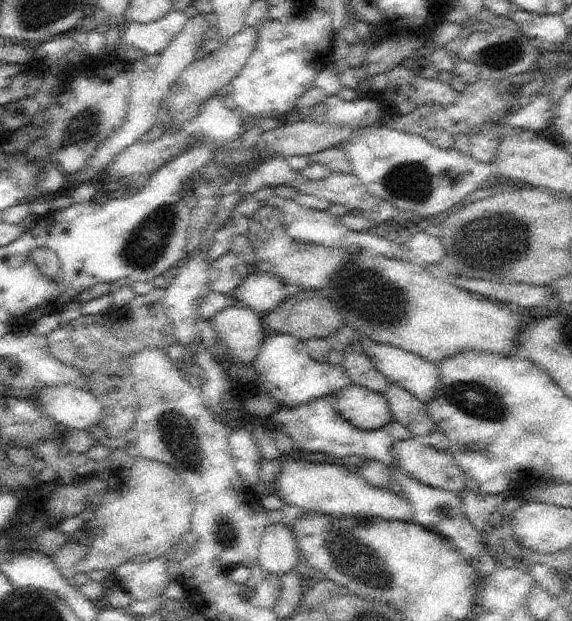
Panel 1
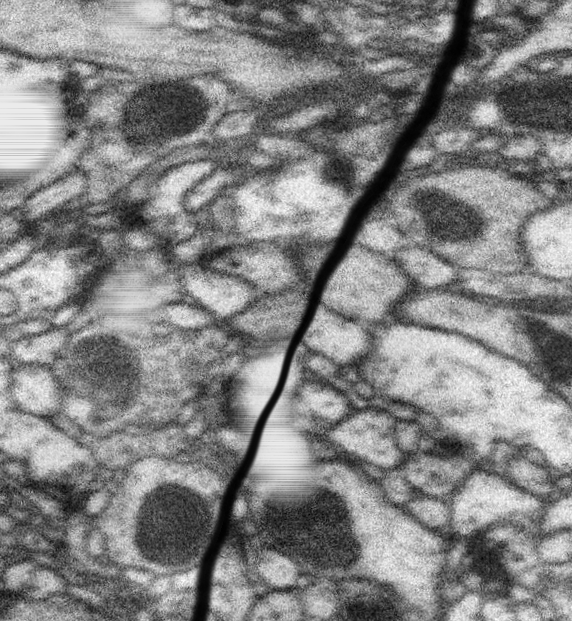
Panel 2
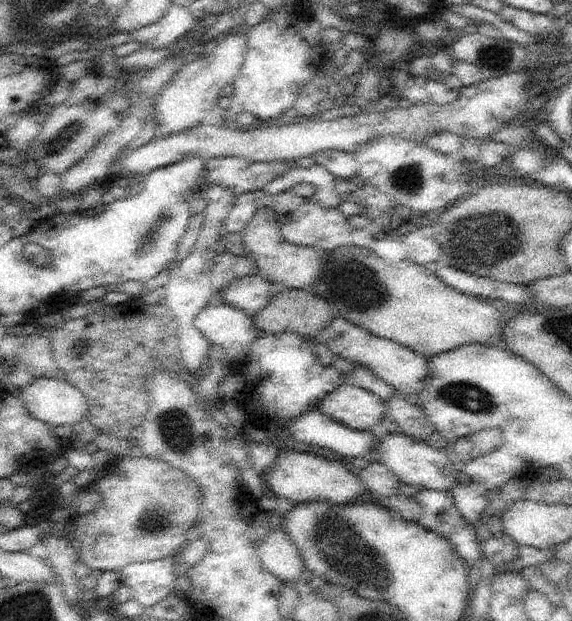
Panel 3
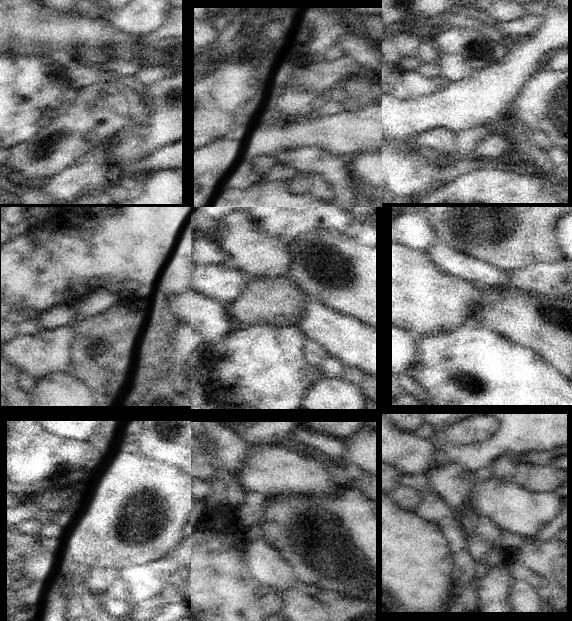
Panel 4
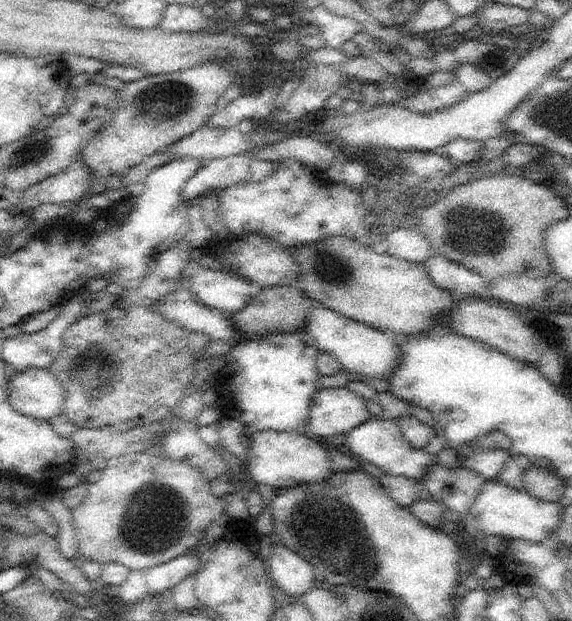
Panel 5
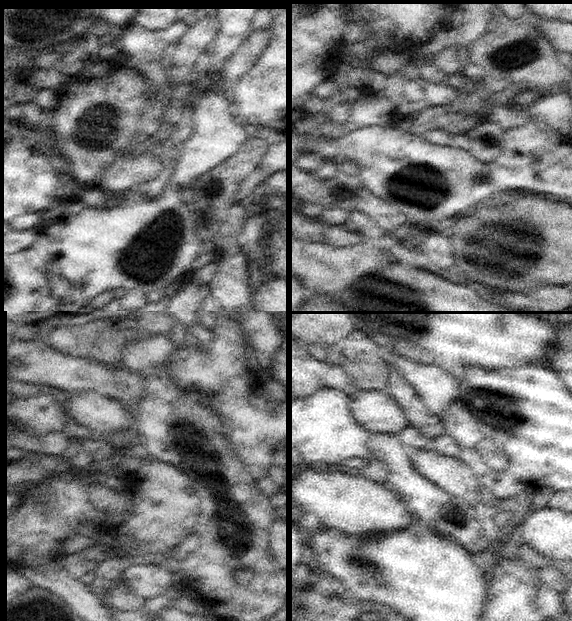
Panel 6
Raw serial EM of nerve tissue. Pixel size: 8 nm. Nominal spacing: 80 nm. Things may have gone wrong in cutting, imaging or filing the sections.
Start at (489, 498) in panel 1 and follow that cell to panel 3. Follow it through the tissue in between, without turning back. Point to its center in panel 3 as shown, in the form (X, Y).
(471, 500)

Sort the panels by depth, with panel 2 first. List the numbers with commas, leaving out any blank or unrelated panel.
2, 5, 4, 3, 1, 6

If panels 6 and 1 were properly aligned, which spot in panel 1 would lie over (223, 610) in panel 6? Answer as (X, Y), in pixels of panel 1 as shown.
(216, 611)

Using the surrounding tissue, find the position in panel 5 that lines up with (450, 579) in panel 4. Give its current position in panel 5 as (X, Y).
(461, 591)

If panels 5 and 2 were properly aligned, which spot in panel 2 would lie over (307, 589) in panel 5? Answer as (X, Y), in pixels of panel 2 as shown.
(290, 582)

